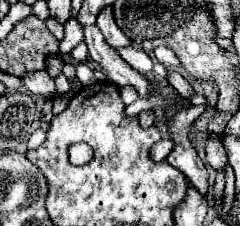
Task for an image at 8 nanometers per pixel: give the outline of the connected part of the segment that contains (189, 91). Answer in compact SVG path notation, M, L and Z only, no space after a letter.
M169 71L166 80L182 97L189 99L195 93L189 83L179 73Z

